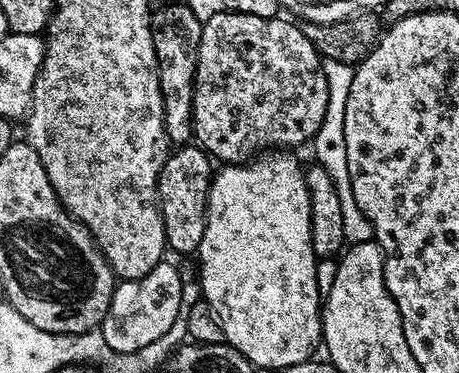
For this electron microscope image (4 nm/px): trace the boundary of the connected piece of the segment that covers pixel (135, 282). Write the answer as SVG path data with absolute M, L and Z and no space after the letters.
M163 261L139 279L124 279L115 286L101 330L105 344L116 354L130 354L159 340L176 322L181 307L181 273L177 266Z

